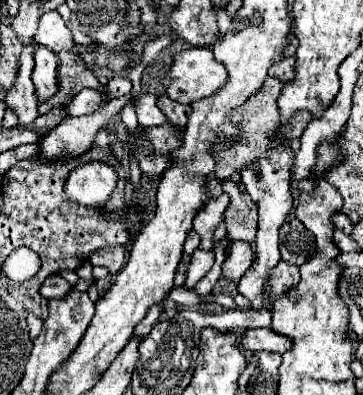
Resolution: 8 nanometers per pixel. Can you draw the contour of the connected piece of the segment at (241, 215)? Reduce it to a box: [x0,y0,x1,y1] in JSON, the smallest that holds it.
[222,180,258,244]

